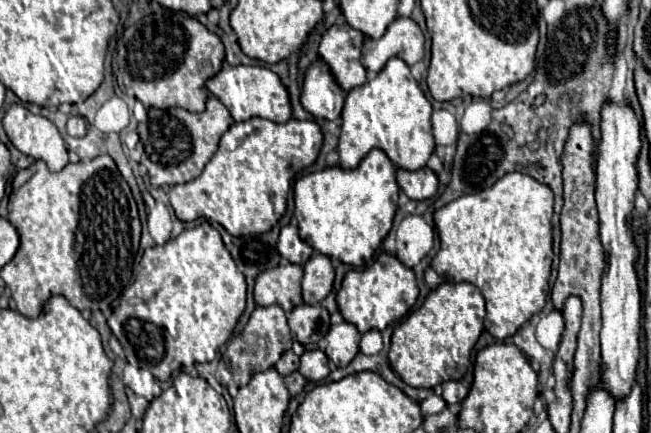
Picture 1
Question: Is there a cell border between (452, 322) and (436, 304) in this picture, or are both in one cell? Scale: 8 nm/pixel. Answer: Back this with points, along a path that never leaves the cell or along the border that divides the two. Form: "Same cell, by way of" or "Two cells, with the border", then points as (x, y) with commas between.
Same cell, by way of (444, 325)

